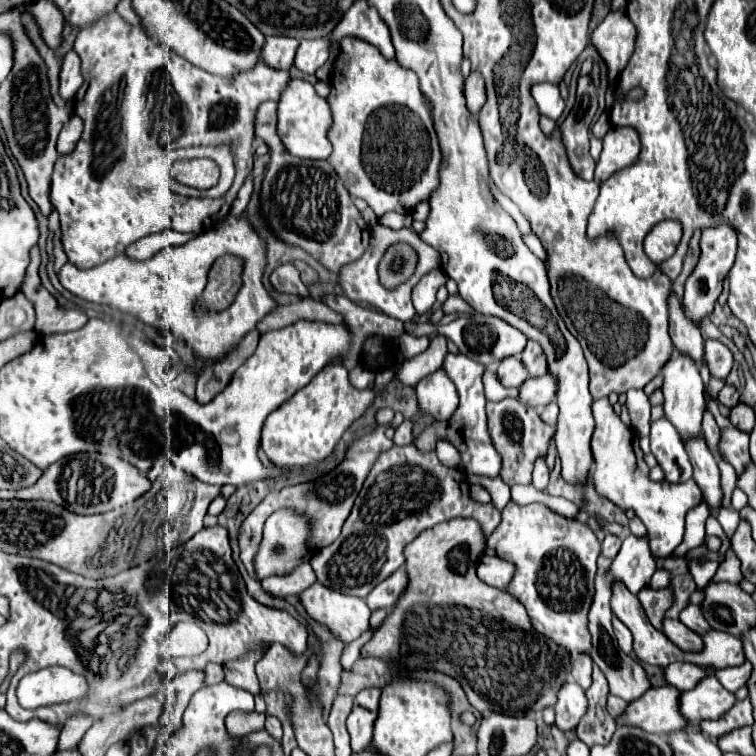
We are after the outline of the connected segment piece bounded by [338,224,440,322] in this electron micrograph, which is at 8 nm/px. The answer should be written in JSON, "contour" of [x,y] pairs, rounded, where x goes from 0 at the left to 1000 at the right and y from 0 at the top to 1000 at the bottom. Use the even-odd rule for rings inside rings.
{"contour":[[[495,296],[495,299],[492,299],[492,315],[489,315],[489,323],[487,323],[481,339],[476,339],[476,344],[468,344],[466,349],[458,349],[455,354],[450,354],[450,360],[447,360],[447,376],[450,376],[450,381],[452,381],[452,389],[455,389],[460,397],[466,397],[466,399],[471,399],[471,402],[489,402],[492,407],[508,413],[508,415],[516,418],[516,421],[524,421],[524,423],[529,423],[529,426],[540,426],[540,423],[545,423],[545,421],[550,418],[550,413],[548,413],[548,407],[545,407],[545,399],[542,399],[545,381],[556,373],[556,368],[558,368],[561,362],[566,362],[569,357],[577,357],[577,354],[582,354],[582,336],[579,336],[577,328],[571,328],[569,323],[561,323],[561,317],[556,317],[556,310],[553,310],[553,307],[548,307],[545,302],[519,304],[519,302],[513,302],[513,299]],[[521,320],[540,320],[540,323],[545,323],[545,325],[550,328],[553,339],[556,339],[556,347],[553,347],[553,354],[550,354],[548,365],[545,365],[540,373],[534,373],[534,376],[526,378],[524,384],[511,384],[511,381],[505,381],[505,378],[500,376],[500,360],[497,360],[497,354],[500,354],[500,341],[505,341],[508,331],[511,331],[516,323],[521,323]]]}

